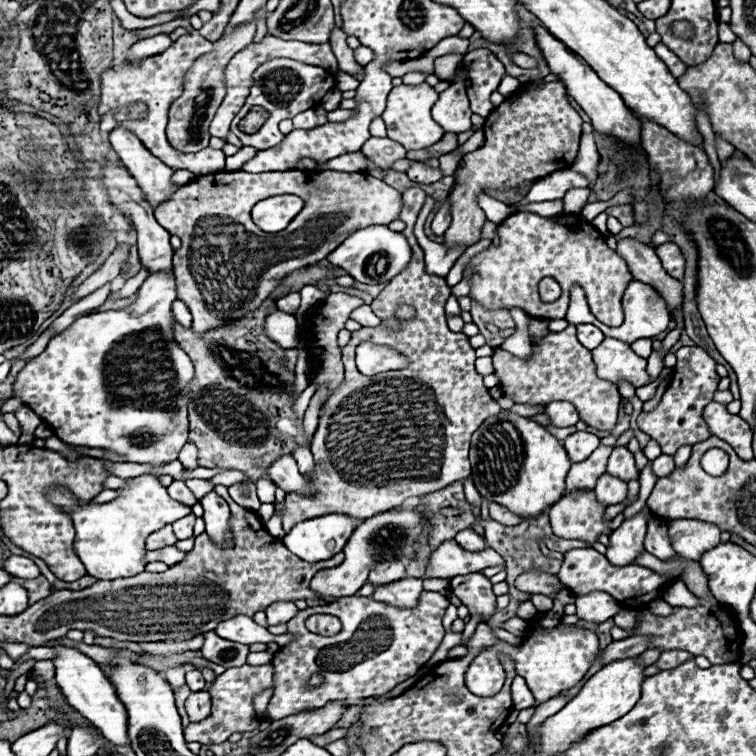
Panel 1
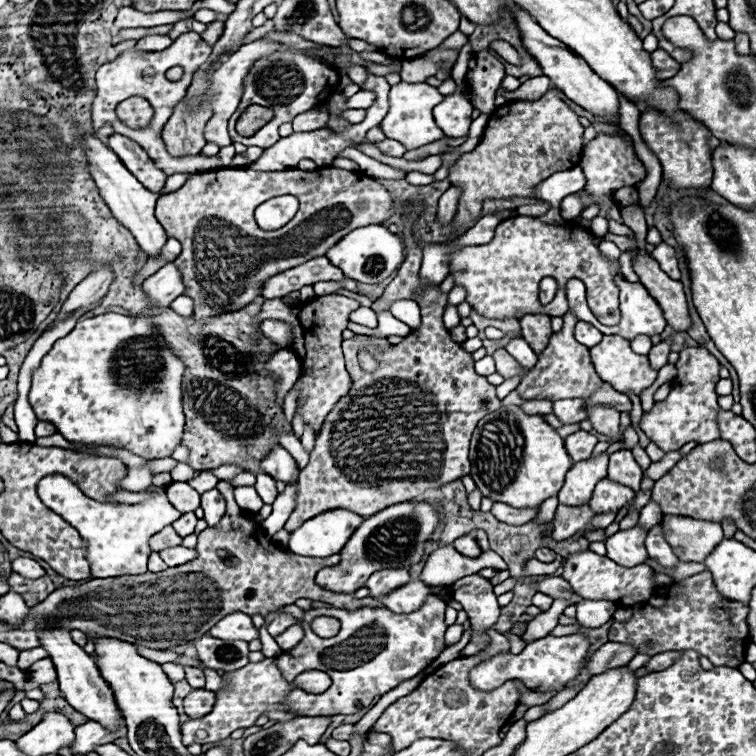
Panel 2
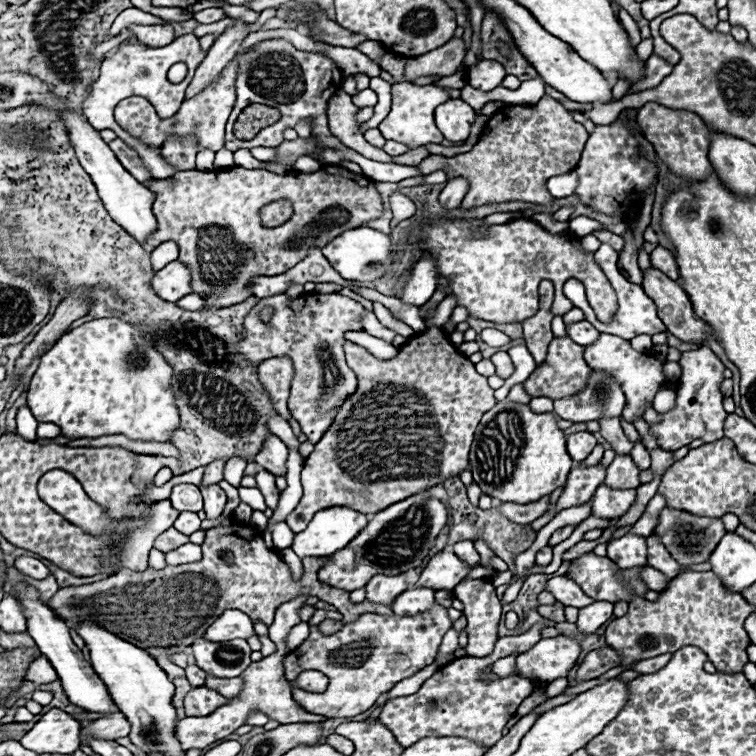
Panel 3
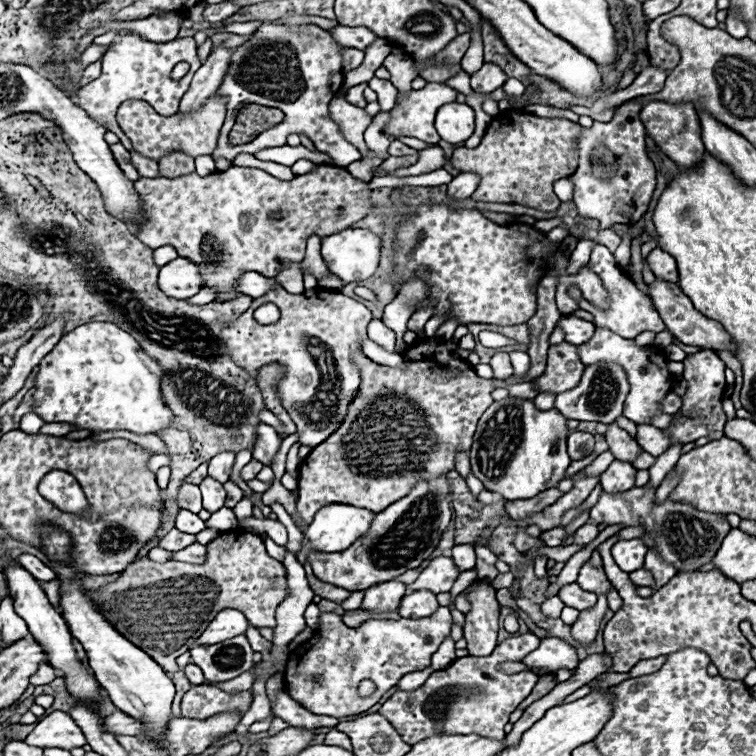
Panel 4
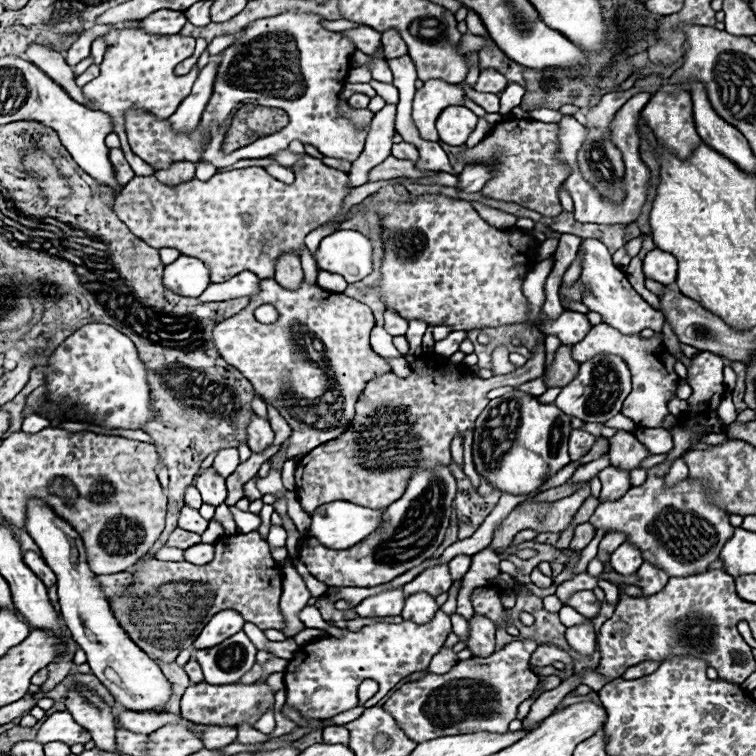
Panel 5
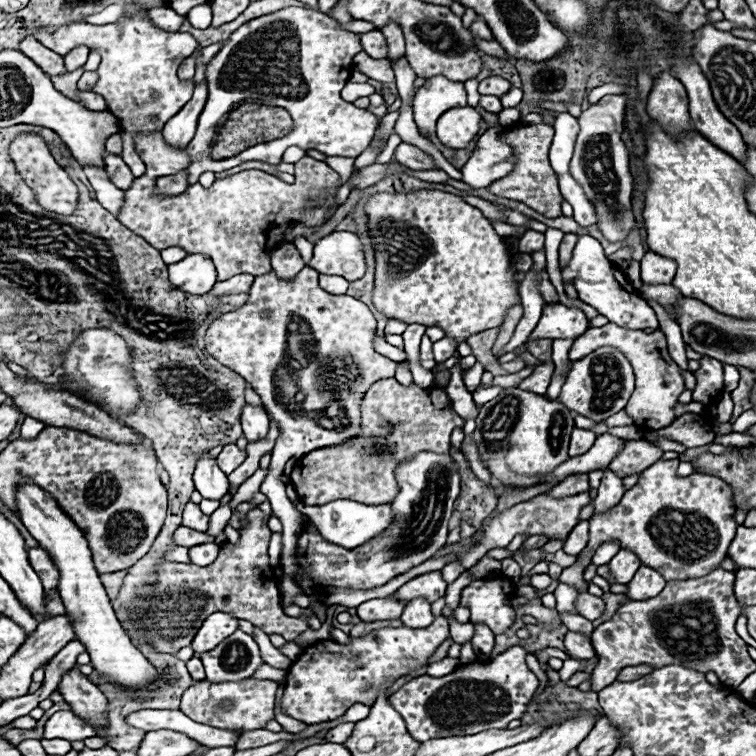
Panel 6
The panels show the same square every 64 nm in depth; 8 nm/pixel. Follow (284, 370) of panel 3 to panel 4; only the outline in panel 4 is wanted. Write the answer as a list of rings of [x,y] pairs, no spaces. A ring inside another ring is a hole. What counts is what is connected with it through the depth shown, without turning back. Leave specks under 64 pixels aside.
[[[280,364],[262,366],[260,372],[258,372],[258,386],[260,386],[260,390],[262,390],[266,408],[268,408],[270,412],[274,412],[274,414],[286,424],[288,434],[292,434],[292,432],[296,432],[296,426],[294,426],[292,418],[288,416],[288,412],[282,408],[282,402],[278,400],[278,394],[276,394],[276,388],[278,388],[278,382],[282,380],[282,376],[284,376],[284,368],[282,368]]]

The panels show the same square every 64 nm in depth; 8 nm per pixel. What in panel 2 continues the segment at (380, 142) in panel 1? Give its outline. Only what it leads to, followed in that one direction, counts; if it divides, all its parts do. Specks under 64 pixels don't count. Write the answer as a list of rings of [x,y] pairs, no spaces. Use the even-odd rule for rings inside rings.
[[[386,138],[386,140],[382,140],[382,142],[374,142],[374,146],[376,146],[382,154],[386,154],[386,156],[394,156],[394,158],[404,156],[404,152],[406,152],[406,148],[404,148],[400,142],[390,140],[390,138]]]

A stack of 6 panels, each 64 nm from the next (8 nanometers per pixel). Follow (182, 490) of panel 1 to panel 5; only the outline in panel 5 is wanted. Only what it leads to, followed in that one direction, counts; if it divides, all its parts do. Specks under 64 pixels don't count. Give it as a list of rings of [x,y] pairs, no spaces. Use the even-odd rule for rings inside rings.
[[[188,486],[186,492],[184,492],[184,504],[190,506],[190,508],[194,508],[194,510],[200,510],[202,503],[203,501],[202,498],[200,498],[200,492],[198,492],[194,486]]]

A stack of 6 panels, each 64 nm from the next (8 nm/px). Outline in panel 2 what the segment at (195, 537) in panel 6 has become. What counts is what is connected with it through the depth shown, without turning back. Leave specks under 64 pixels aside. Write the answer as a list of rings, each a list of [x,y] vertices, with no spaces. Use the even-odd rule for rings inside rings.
[[[168,526],[168,528],[160,530],[158,534],[154,534],[154,536],[150,538],[150,550],[160,552],[160,550],[164,550],[164,548],[178,546],[180,542],[182,542],[182,538],[180,538],[180,536],[176,536],[176,532],[174,532],[174,528],[172,528],[172,526]]]

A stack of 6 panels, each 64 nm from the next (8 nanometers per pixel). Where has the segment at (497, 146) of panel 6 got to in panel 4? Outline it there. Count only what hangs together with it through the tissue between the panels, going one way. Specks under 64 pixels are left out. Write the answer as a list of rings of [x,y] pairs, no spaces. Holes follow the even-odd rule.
[[[462,172],[462,174],[454,176],[452,182],[448,184],[446,196],[450,200],[464,200],[476,190],[476,186],[478,186],[478,178],[472,172]]]

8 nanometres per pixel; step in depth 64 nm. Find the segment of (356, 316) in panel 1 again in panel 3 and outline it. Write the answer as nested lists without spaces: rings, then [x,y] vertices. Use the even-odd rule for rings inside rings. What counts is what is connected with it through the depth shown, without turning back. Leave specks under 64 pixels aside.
[[[366,310],[366,312],[362,314],[360,324],[362,324],[362,328],[364,328],[368,334],[372,334],[372,336],[376,336],[376,338],[382,338],[382,340],[386,340],[386,342],[392,342],[392,338],[394,338],[394,332],[392,332],[392,330],[386,330],[386,328],[376,320],[374,312],[370,312],[370,310]]]

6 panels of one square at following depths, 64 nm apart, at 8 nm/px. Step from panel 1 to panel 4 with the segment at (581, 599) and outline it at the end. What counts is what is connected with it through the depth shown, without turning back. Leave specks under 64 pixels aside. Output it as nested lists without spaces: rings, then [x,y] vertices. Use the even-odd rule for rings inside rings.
[[[600,596],[598,602],[590,610],[580,612],[578,620],[572,624],[574,640],[578,640],[580,644],[590,644],[596,638],[596,632],[602,624],[602,618],[606,612],[608,612],[608,602],[604,596]]]

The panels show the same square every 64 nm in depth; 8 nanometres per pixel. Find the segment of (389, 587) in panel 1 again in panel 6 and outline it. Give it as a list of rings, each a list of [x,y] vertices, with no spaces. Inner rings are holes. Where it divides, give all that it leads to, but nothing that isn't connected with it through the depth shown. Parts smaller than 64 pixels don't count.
[[[414,598],[404,606],[404,612],[400,616],[400,620],[404,624],[408,624],[410,628],[418,626],[418,628],[426,628],[428,624],[432,624],[434,616],[430,610],[430,602],[426,598]]]

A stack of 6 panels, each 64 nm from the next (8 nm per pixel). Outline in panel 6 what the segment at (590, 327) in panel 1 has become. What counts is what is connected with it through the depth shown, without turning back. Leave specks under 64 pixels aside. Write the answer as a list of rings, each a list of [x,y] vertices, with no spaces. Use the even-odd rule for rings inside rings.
[[[546,306],[538,326],[532,330],[530,338],[578,338],[588,330],[588,318],[578,308],[568,306]]]

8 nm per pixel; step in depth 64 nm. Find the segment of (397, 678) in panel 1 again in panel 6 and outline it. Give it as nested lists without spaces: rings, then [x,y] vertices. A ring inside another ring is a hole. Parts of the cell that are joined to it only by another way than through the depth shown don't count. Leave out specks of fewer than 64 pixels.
[[[436,616],[428,628],[380,628],[360,638],[350,638],[350,644],[332,640],[316,642],[304,648],[296,662],[288,668],[284,696],[280,702],[282,712],[304,724],[318,724],[344,714],[350,708],[350,696],[352,706],[356,702],[372,706],[388,684],[422,666],[428,666],[430,656],[448,636],[448,618]],[[368,684],[372,684],[372,690],[364,690]]]

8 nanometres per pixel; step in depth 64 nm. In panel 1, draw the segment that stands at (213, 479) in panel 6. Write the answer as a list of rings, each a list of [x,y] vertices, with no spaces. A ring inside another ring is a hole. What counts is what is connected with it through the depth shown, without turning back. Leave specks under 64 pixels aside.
[[[210,492],[200,502],[204,508],[204,522],[206,522],[206,534],[214,544],[220,546],[232,546],[234,536],[230,528],[230,508],[224,498],[216,496],[216,492]]]

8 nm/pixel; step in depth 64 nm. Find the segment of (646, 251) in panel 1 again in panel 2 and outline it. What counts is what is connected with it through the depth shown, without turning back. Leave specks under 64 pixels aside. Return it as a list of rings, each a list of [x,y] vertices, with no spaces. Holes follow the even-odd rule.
[[[640,250],[636,252],[636,258],[634,258],[634,272],[638,274],[640,282],[648,288],[648,292],[656,298],[656,302],[662,304],[666,322],[676,332],[688,330],[692,322],[690,322],[682,282],[672,280],[666,272],[660,270],[658,262],[648,252],[642,254]]]

